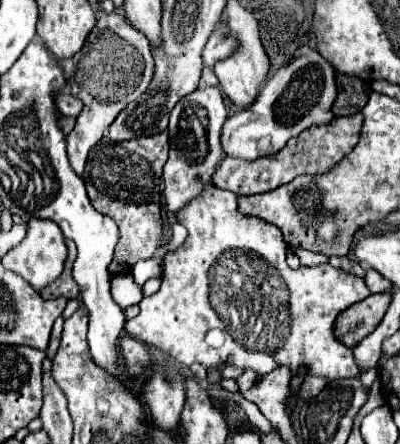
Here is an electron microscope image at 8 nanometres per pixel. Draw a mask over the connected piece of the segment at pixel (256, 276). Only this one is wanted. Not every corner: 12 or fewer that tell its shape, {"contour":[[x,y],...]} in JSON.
{"contour":[[203,190],[125,324],[191,366],[359,376],[333,322],[371,294],[291,270],[281,230]]}

